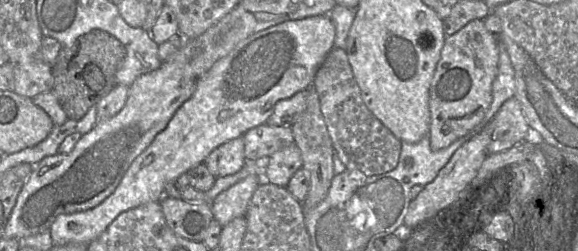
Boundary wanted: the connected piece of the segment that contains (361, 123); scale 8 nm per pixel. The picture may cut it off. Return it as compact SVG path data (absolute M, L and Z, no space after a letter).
M334 47L319 67L313 84L318 94L320 109L330 135L333 148L346 169L359 170L367 176L387 173L396 168L402 142L387 129L365 105L354 78L345 50Z

